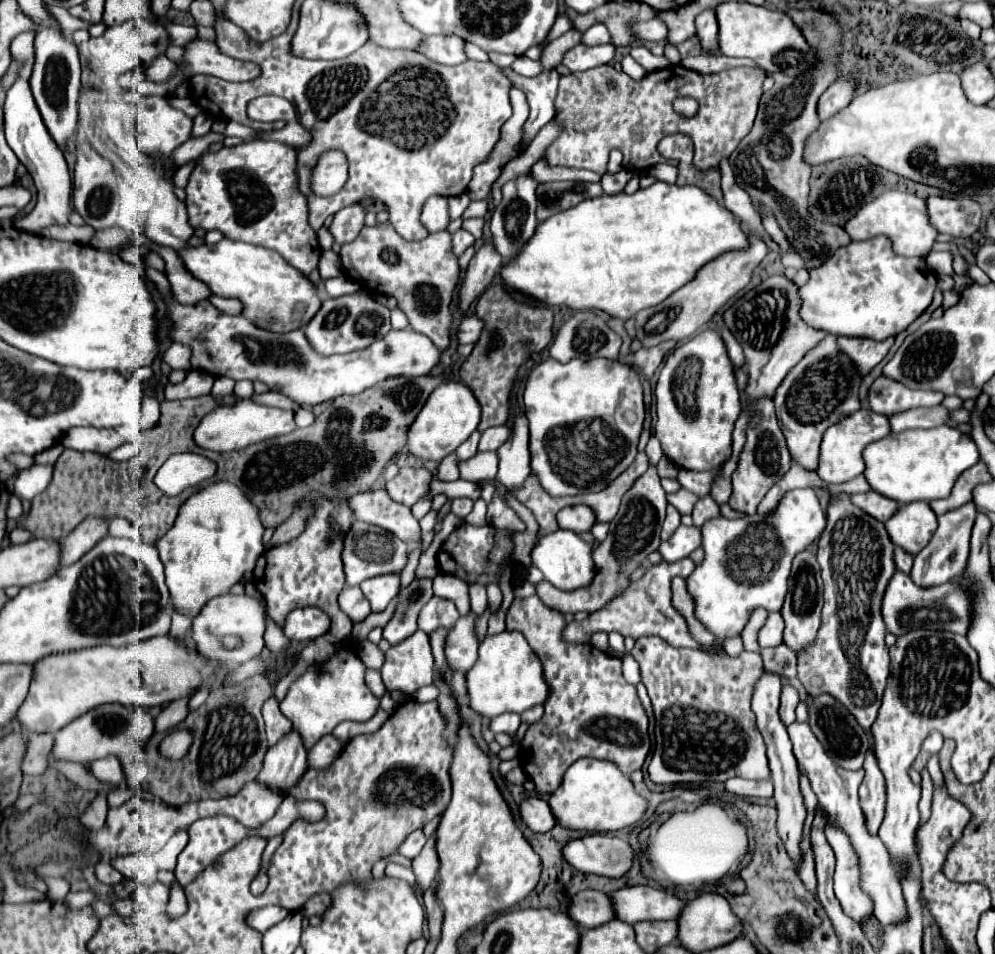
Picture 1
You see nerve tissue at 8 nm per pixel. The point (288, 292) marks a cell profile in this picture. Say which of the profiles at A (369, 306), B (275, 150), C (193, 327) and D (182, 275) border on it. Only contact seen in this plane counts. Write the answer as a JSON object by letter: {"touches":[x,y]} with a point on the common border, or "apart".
{"A":{"touches":[315,313]},"B":{"touches":[271,250]},"C":{"touches":[267,329]},"D":{"touches":[191,274]}}

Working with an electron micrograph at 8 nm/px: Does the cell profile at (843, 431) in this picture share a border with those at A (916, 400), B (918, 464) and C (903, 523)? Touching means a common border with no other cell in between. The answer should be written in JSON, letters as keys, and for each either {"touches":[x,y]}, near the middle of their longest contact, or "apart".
{"A":{"touches":[875,411]},"B":{"touches":[868,444]},"C":"apart"}

